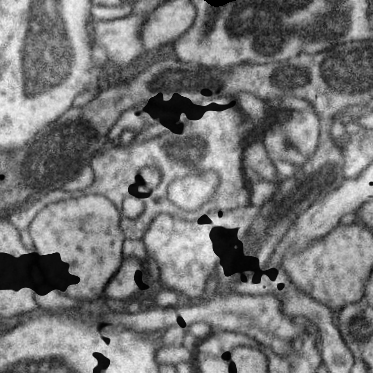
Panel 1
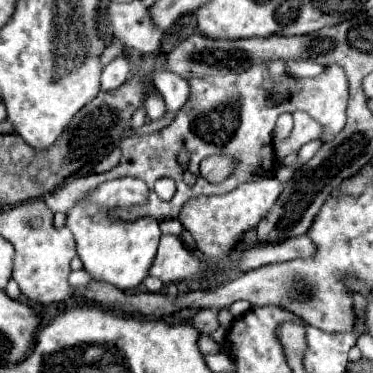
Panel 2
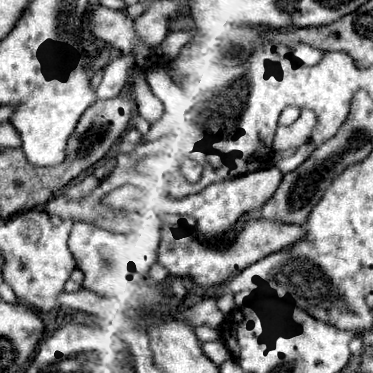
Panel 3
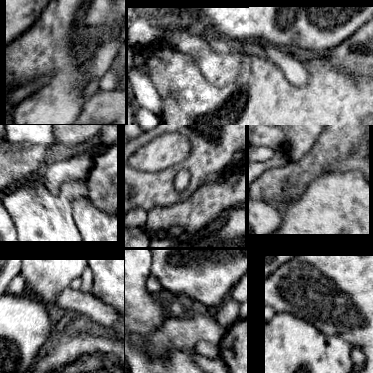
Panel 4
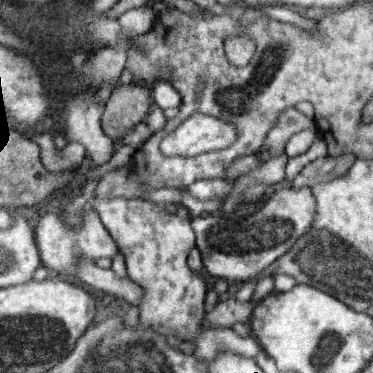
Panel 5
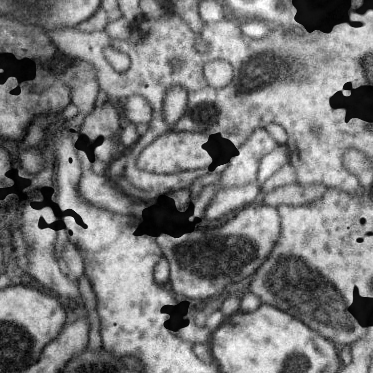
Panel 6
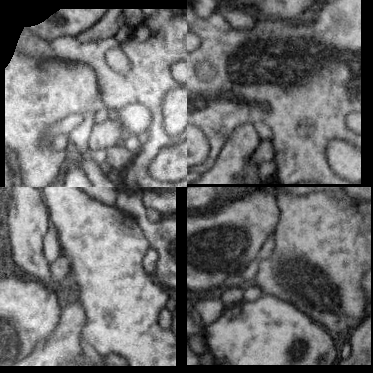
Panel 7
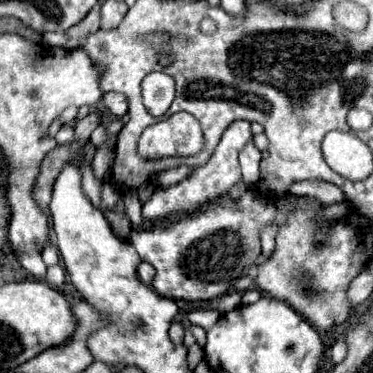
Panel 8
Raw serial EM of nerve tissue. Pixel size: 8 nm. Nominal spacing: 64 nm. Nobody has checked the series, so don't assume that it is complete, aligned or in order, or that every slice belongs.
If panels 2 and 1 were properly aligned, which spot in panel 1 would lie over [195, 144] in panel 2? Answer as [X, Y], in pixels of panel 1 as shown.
[165, 166]

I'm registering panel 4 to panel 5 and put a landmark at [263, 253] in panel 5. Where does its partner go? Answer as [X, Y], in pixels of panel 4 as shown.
[227, 271]

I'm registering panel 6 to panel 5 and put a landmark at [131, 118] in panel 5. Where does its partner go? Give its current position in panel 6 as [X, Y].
[105, 130]

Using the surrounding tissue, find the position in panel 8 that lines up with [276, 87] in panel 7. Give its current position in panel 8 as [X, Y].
[276, 84]

